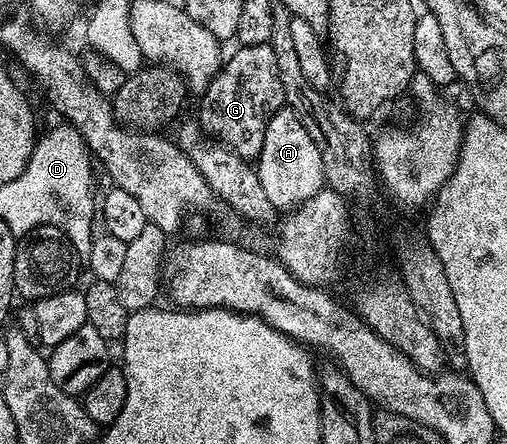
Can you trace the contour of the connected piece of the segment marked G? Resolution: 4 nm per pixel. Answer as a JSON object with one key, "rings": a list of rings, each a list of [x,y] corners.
{"rings":[[[269,43],[239,46],[234,56],[227,58],[201,96],[198,119],[203,132],[219,131],[221,142],[237,155],[256,157],[264,145],[267,118],[286,102],[280,69],[276,69],[276,54]]]}

